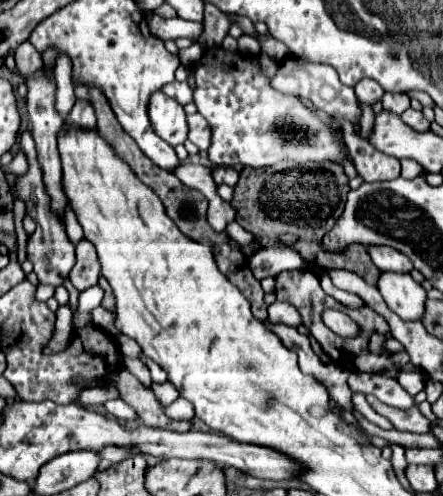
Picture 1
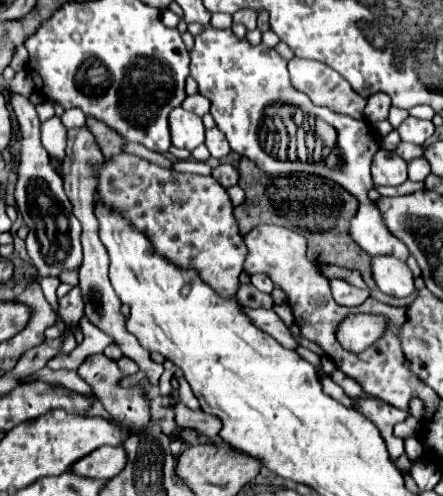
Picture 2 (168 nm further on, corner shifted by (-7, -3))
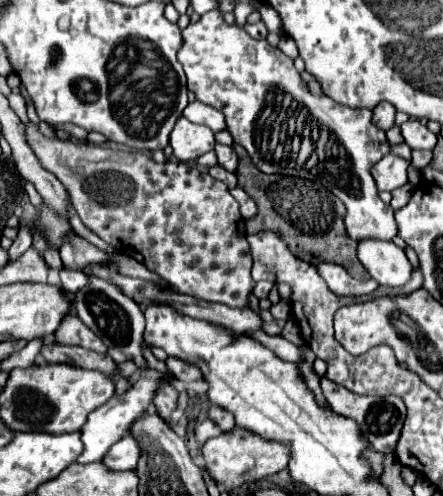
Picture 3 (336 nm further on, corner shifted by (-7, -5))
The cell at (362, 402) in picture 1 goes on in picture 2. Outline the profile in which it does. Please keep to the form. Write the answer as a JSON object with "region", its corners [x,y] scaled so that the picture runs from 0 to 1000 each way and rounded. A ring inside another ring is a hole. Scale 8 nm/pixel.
{"region":[[[916,883],[912,887],[916,891],[916,915],[921,915],[921,923],[935,931],[935,927],[944,927],[944,923],[953,923],[953,915],[948,915],[948,903],[953,903],[953,895],[948,895],[948,887],[944,883]]]}

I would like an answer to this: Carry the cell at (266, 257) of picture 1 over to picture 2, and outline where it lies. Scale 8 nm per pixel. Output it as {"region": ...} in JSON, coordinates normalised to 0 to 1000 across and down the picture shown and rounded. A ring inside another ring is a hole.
{"region":[[[573,552],[569,556],[569,573],[587,585],[587,589],[614,589],[614,581],[619,581],[619,573],[614,573],[614,565],[600,556],[600,552]]]}

